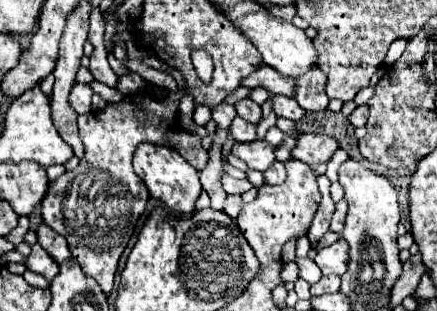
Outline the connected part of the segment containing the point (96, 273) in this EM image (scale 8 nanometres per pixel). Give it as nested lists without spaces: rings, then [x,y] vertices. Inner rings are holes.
[[[184,91],[170,93],[162,101],[152,101],[150,97],[130,97],[116,105],[110,105],[98,113],[88,113],[78,117],[80,137],[86,145],[84,159],[78,169],[66,171],[60,179],[50,183],[48,193],[42,201],[42,219],[58,235],[68,241],[72,257],[78,261],[86,277],[94,277],[106,295],[112,293],[114,273],[118,259],[134,233],[138,217],[144,213],[148,203],[148,189],[144,181],[132,169],[134,149],[148,141],[168,145],[180,151],[184,159],[198,171],[208,163],[208,151],[202,149],[200,137],[192,133],[168,133],[178,115],[178,101]],[[134,101],[146,101],[144,107],[128,109],[126,105]],[[168,133],[168,141],[164,141]]]

